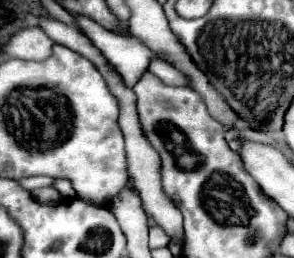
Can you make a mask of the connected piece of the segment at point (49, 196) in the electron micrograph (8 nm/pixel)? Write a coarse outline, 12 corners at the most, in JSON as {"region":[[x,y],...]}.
{"region":[[52,187],[34,189],[32,195],[40,203],[60,201]]}

